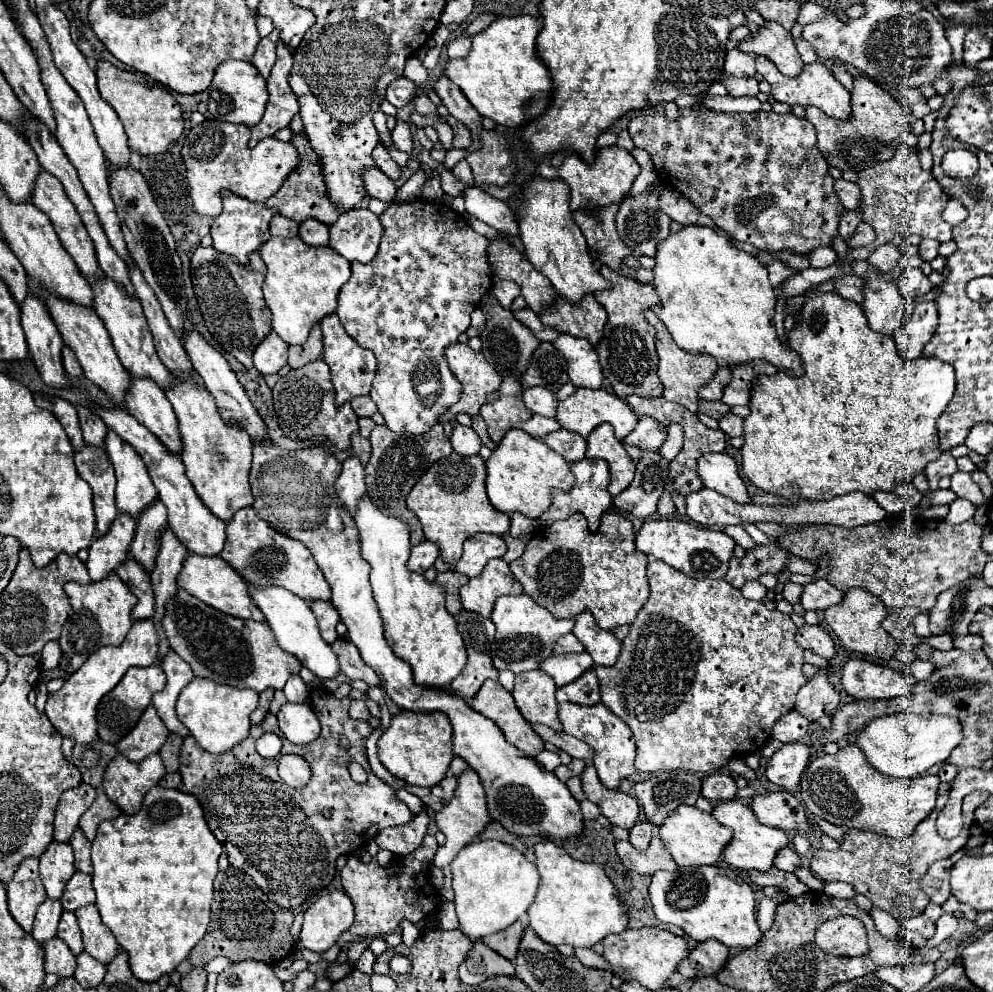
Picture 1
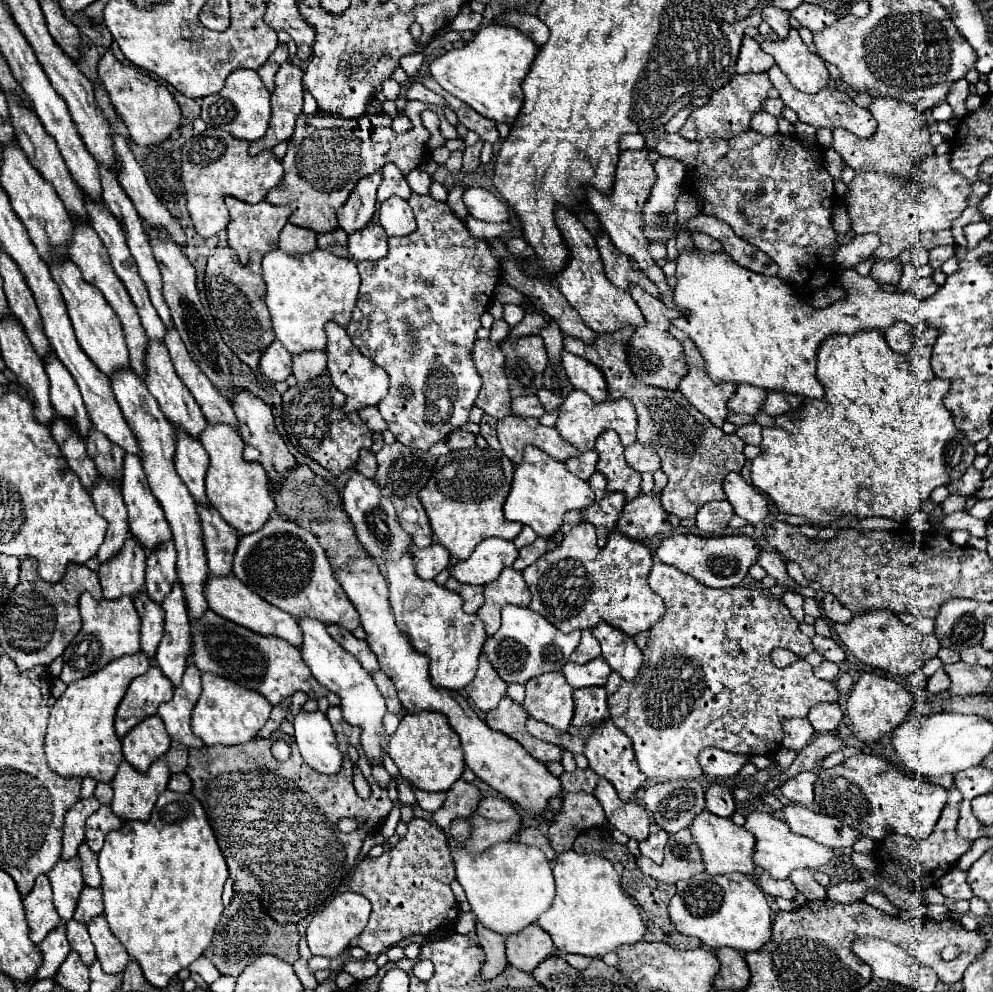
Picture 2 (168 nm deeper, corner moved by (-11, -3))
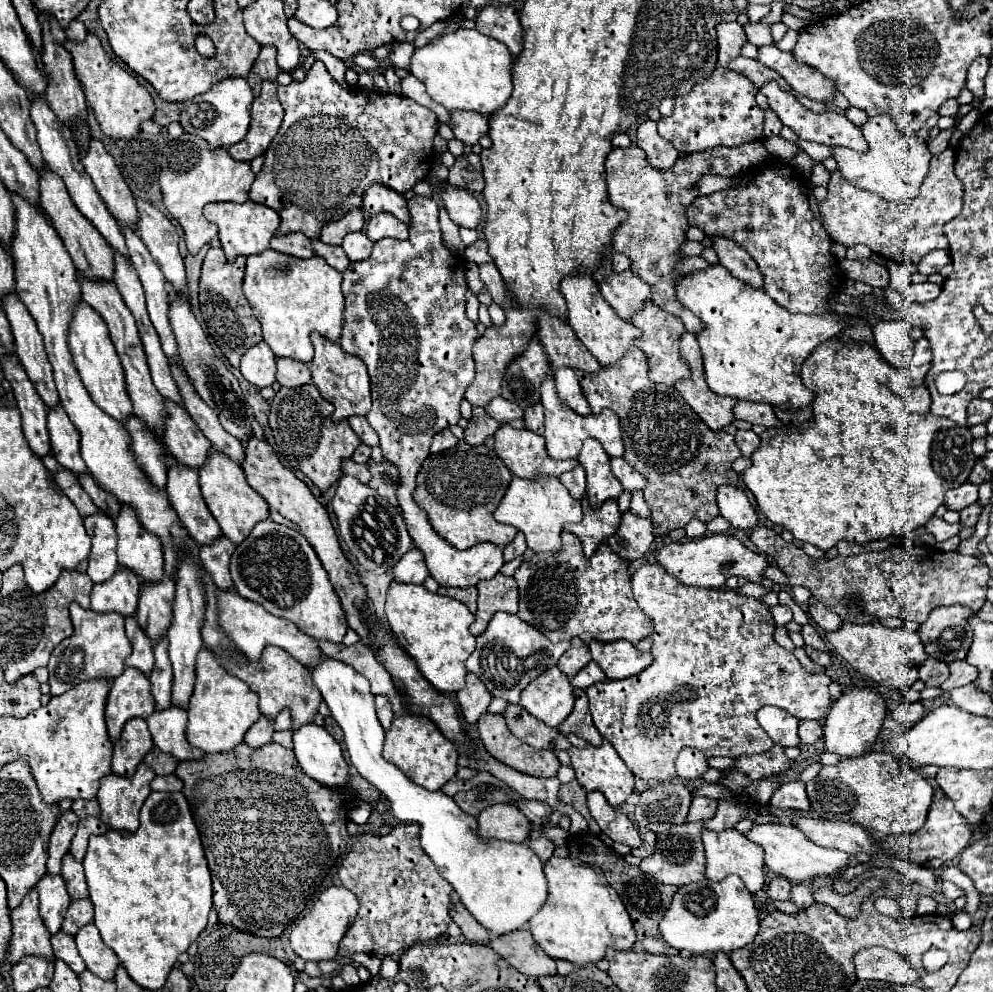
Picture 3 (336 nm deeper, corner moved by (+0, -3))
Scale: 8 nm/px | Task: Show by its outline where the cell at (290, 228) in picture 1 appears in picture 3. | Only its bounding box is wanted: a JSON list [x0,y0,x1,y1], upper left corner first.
[270,232,316,258]

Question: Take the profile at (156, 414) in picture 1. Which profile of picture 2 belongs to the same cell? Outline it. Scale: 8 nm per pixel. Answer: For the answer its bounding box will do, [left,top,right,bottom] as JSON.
[175,428,209,504]

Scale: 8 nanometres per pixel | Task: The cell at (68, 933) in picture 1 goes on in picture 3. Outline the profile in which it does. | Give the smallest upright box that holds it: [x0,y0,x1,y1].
[52,932,86,974]

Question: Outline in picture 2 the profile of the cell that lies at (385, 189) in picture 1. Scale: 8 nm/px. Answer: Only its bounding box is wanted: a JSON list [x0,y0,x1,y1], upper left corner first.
[379,196,415,236]

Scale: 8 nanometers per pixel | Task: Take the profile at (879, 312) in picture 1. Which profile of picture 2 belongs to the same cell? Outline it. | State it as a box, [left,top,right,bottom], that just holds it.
[883,322,915,356]

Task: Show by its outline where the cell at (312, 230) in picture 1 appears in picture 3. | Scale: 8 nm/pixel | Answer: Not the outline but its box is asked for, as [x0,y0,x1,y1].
[312,238,350,272]

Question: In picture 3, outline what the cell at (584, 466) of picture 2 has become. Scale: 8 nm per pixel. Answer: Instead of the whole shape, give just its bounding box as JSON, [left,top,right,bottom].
[560,466,586,500]

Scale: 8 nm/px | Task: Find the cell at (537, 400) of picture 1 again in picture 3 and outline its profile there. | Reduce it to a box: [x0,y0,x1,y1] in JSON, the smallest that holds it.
[486,396,524,424]

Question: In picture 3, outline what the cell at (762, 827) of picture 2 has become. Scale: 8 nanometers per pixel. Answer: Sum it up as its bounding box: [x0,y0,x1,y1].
[746,824,850,882]

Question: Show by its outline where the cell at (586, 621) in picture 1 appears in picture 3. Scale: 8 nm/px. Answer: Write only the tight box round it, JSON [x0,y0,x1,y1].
[590,640,654,680]

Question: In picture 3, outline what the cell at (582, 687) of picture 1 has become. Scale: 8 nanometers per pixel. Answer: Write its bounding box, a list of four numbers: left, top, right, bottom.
[558,690,602,746]

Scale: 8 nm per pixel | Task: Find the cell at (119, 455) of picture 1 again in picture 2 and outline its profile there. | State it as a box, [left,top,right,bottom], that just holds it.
[121,454,171,550]

